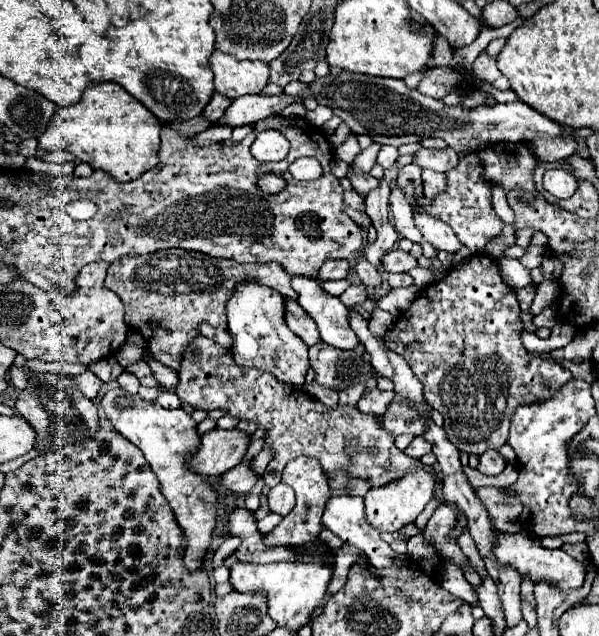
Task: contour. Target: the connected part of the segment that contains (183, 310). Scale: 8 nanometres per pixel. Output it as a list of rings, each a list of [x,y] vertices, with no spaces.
[[[162,249],[146,255],[124,255],[110,265],[104,285],[122,299],[126,307],[128,329],[138,331],[144,339],[148,339],[152,357],[172,371],[178,371],[186,347],[196,337],[200,337],[200,323],[228,329],[226,303],[234,295],[236,285],[244,281],[268,285],[278,293],[286,297],[294,295],[296,299],[296,291],[290,287],[290,275],[282,269],[282,265],[266,263],[262,267],[254,263],[218,259],[186,249]]]

